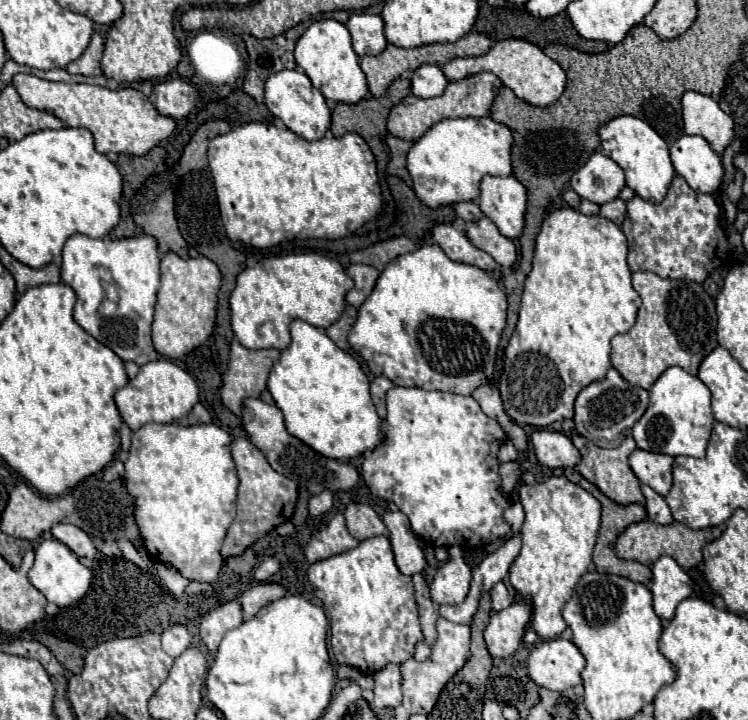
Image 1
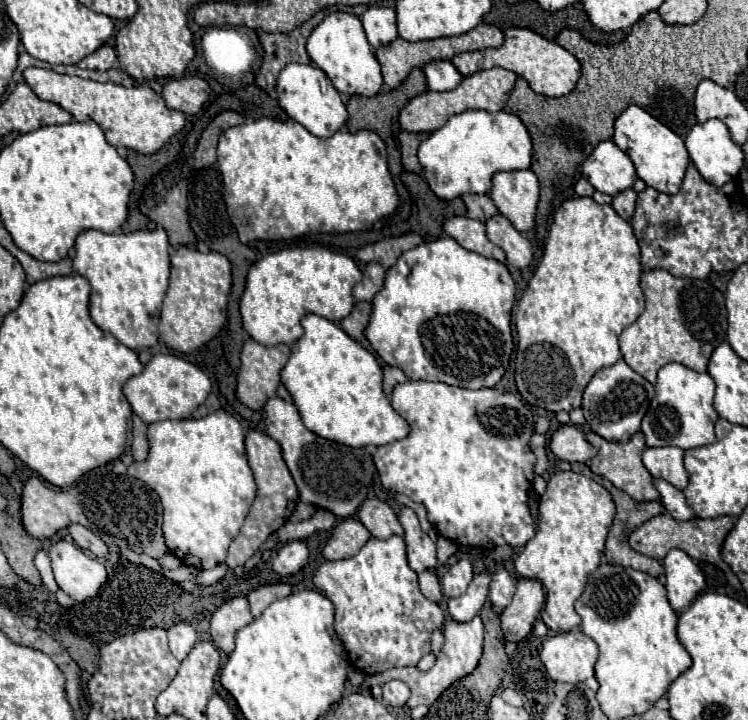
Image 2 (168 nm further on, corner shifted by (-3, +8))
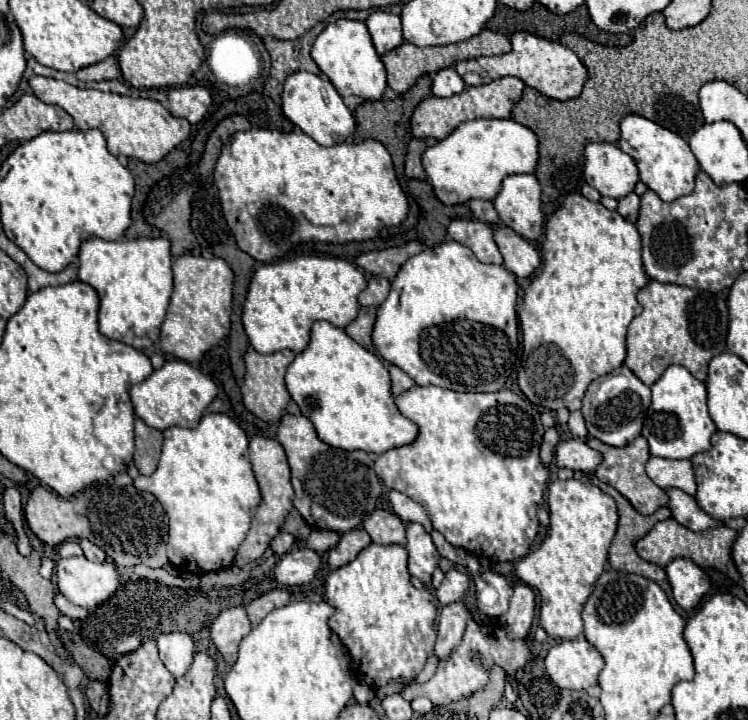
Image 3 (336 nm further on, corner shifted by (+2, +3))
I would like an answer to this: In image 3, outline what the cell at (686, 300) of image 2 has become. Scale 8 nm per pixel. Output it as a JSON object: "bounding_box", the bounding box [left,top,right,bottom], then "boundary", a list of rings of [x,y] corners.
{"bounding_box":[624,281,726,387],"boundary":[[[648,281],[638,293],[638,303],[642,305],[642,313],[628,327],[624,365],[648,387],[654,385],[668,365],[682,365],[696,379],[704,381],[710,359],[726,351],[726,301],[708,291]]]}

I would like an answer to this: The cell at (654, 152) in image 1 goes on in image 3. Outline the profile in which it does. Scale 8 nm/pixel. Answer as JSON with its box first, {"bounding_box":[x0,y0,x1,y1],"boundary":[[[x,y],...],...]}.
{"bounding_box":[618,115,698,201],"boundary":[[[626,115],[620,121],[618,147],[636,161],[638,171],[640,171],[640,181],[648,189],[658,193],[658,197],[662,201],[674,201],[694,189],[698,161],[694,159],[688,143],[682,137],[678,137],[676,133],[672,133],[640,115]]]}

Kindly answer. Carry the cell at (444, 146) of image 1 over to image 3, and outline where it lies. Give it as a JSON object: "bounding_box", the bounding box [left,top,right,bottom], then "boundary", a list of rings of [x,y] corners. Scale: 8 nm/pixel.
{"bounding_box":[422,119,536,205],"boundary":[[[472,119],[460,123],[446,139],[428,147],[422,155],[428,181],[444,205],[466,203],[470,199],[492,201],[498,195],[504,177],[516,173],[534,173],[536,163],[536,135],[514,119]]]}

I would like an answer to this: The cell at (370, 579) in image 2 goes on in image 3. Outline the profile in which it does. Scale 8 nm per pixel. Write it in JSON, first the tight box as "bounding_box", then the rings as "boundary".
{"bounding_box":[324,543,436,687],"boundary":[[[370,543],[348,565],[330,571],[324,583],[324,597],[336,609],[330,617],[330,629],[344,641],[352,657],[352,669],[362,683],[380,687],[394,677],[416,677],[426,657],[434,651],[436,643],[436,603],[430,591],[420,591],[410,583],[406,569],[408,553],[402,545],[376,545]]]}

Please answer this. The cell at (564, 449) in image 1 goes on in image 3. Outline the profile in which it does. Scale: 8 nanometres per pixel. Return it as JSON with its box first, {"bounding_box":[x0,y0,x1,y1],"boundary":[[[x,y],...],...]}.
{"bounding_box":[556,439,602,473],"boundary":[[[566,439],[566,441],[560,441],[556,447],[556,465],[558,467],[594,473],[594,469],[600,465],[600,461],[602,461],[602,455],[598,451],[590,449],[582,439]]]}

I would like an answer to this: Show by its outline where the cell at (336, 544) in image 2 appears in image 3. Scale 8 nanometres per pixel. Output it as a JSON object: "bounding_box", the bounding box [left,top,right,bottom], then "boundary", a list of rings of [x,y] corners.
{"bounding_box":[328,529,372,569],"boundary":[[[352,529],[340,535],[340,541],[336,547],[328,551],[328,565],[330,569],[338,569],[346,563],[350,563],[366,545],[370,545],[372,539],[364,529]]]}

